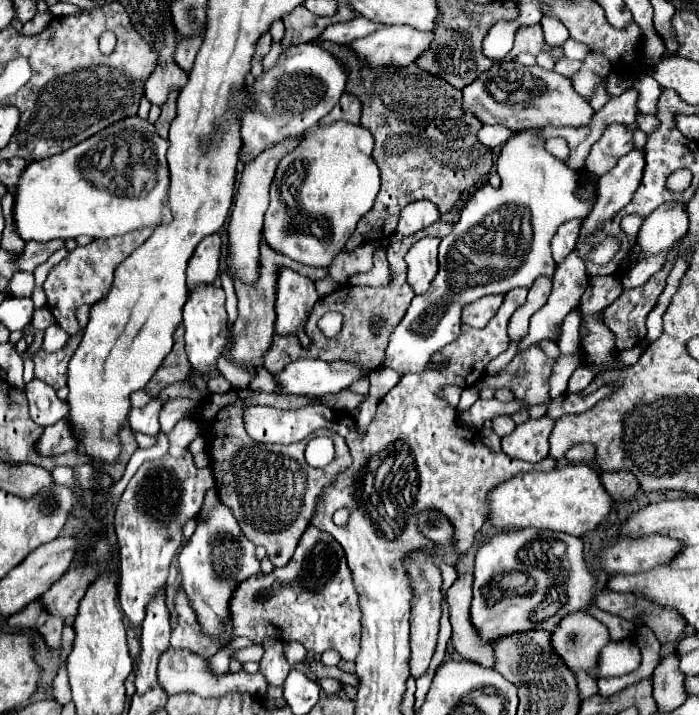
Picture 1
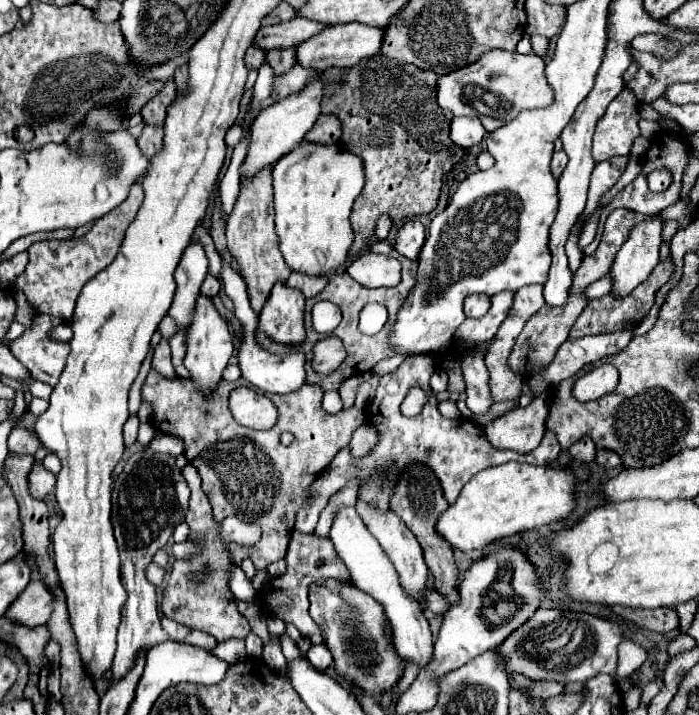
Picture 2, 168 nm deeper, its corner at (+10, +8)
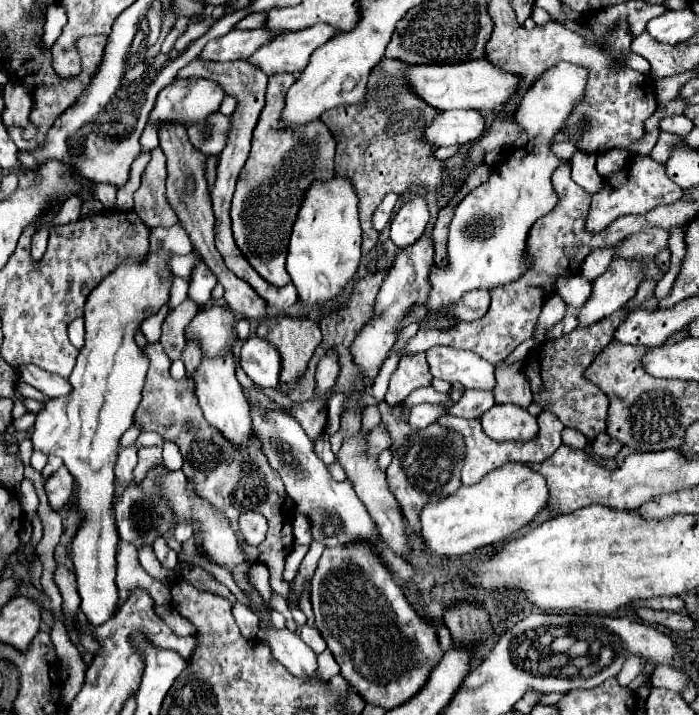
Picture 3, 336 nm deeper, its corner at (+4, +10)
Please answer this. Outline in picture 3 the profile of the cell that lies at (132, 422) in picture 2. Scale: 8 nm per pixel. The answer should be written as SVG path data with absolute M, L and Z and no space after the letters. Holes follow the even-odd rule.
M130 445L126 447L120 455L118 455L118 461L116 461L116 483L128 487L134 483L134 471L136 467L136 447Z

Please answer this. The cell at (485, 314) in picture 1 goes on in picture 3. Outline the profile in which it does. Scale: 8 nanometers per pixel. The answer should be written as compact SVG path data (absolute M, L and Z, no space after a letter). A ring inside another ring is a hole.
M474 289L474 291L464 293L464 299L460 299L452 307L452 313L458 321L476 321L476 319L484 317L484 313L488 311L488 301L490 301L488 291Z

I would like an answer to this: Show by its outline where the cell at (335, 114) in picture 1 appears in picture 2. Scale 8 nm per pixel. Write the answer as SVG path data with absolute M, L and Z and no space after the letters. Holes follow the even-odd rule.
M322 113L304 139L312 143L338 143L340 133L342 133L342 123L338 123L338 117Z

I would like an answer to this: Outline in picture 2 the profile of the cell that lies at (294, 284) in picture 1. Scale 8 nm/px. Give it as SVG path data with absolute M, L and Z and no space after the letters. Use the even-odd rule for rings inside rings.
M278 281L260 313L258 329L278 343L302 343L304 301L302 291L290 289L284 281Z

